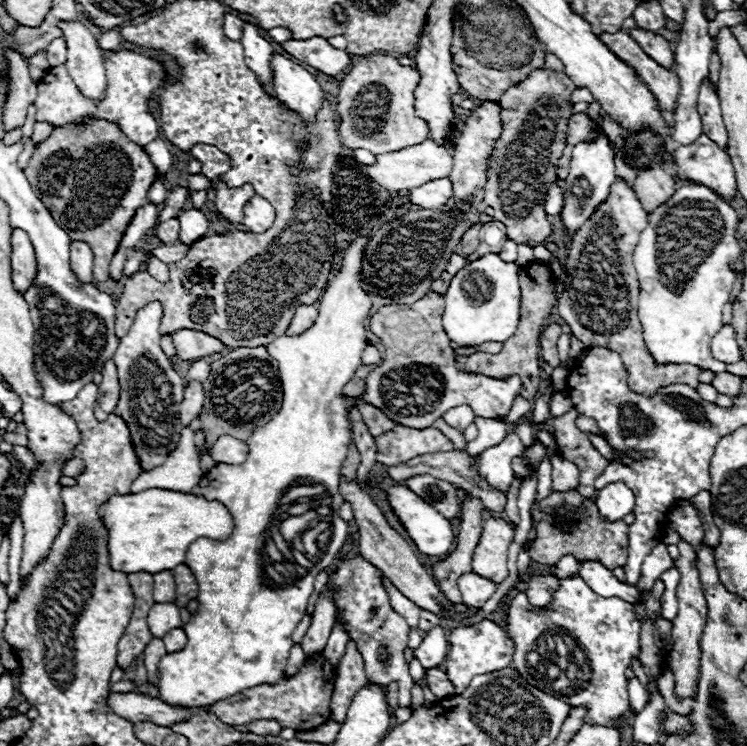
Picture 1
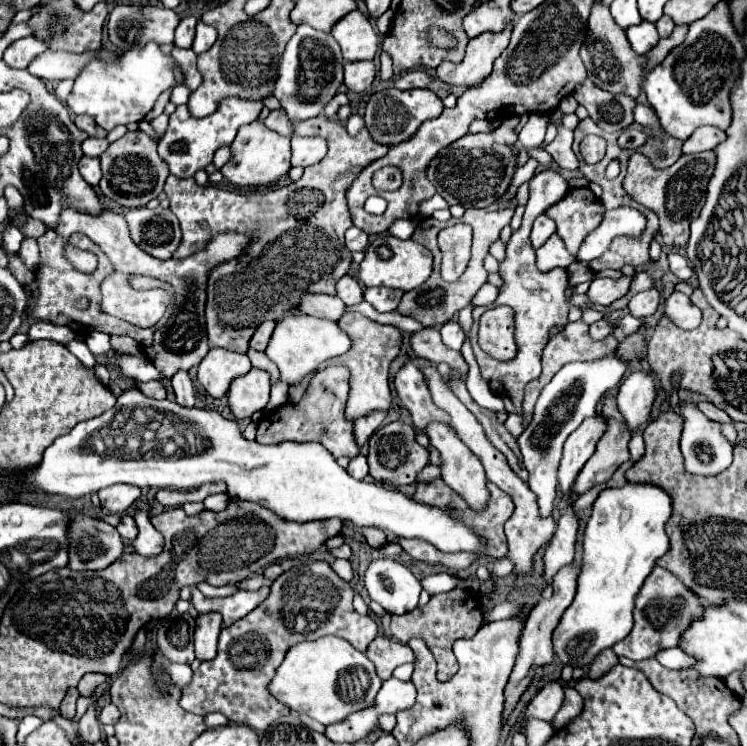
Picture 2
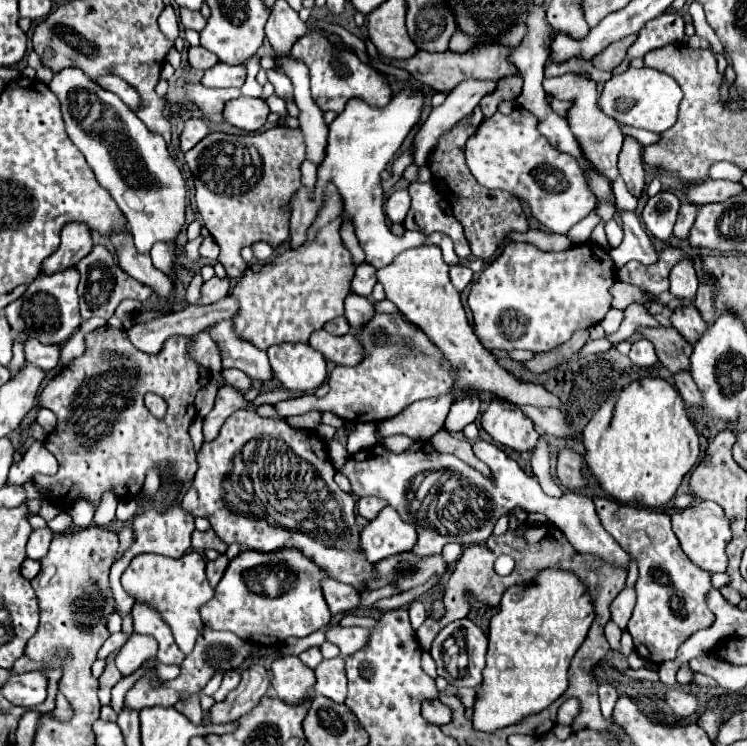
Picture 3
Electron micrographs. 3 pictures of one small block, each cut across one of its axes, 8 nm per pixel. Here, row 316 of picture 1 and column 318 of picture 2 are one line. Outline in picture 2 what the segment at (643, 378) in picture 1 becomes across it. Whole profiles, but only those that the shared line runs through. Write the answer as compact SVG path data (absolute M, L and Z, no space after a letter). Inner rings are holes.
M308 562L284 572L272 584L272 594L256 610L232 626L222 628L218 656L200 664L192 682L182 688L180 706L200 716L222 712L234 724L244 724L254 730L266 730L274 720L288 716L288 706L276 702L268 692L268 682L294 644L332 634L348 640L356 650L366 652L368 644L378 636L378 624L370 616L354 610L352 596L352 586L338 578L326 562Z

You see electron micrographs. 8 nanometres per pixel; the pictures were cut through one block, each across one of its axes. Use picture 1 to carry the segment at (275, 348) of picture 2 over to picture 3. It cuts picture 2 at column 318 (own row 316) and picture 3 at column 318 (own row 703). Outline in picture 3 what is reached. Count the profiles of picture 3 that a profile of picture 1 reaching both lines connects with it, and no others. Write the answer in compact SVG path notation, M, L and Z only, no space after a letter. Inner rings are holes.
M404 88L400 90L384 108L370 108L360 98L352 98L344 112L338 114L338 118L328 126L328 144L326 144L326 156L318 166L318 178L314 188L302 186L296 190L296 194L288 202L290 212L290 248L298 248L304 244L306 232L316 220L322 204L324 204L324 190L328 184L334 184L338 194L342 196L342 220L352 220L356 238L366 254L366 262L374 268L388 266L400 252L420 246L420 244L436 244L444 252L444 260L452 264L466 264L474 273L481 272L486 267L482 259L462 262L456 258L452 240L446 234L434 232L430 236L417 231L406 230L402 236L394 236L392 230L386 224L384 214L384 190L382 190L382 178L380 172L388 166L412 126L418 122L422 110L422 92L416 88Z

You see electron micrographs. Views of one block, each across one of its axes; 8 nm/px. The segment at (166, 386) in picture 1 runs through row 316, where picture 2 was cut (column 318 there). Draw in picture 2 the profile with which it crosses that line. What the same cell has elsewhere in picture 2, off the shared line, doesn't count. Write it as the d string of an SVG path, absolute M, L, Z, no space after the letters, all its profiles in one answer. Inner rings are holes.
M292 136L292 166L310 166L326 156L326 142L320 136Z

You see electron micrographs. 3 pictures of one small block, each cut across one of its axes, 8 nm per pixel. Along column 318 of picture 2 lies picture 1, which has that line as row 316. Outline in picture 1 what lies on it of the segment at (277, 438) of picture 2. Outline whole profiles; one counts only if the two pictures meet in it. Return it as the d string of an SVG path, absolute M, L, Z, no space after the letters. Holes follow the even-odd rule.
M428 292L410 306L382 306L370 316L370 330L382 340L386 358L368 374L364 402L378 406L388 418L410 428L428 428L446 410L460 404L468 404L476 416L504 420L522 390L520 376L490 378L458 370L454 348L442 326L444 308L444 296Z

